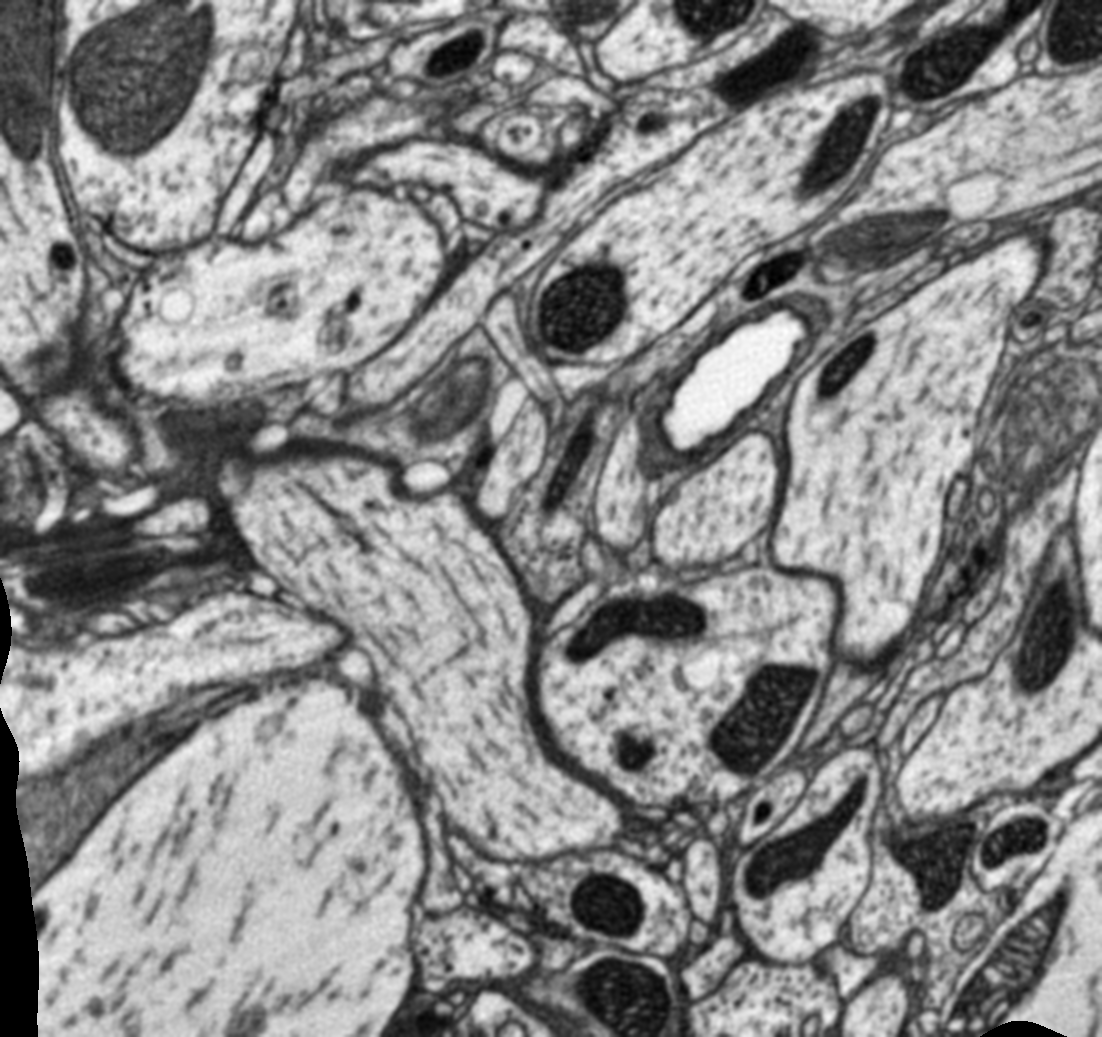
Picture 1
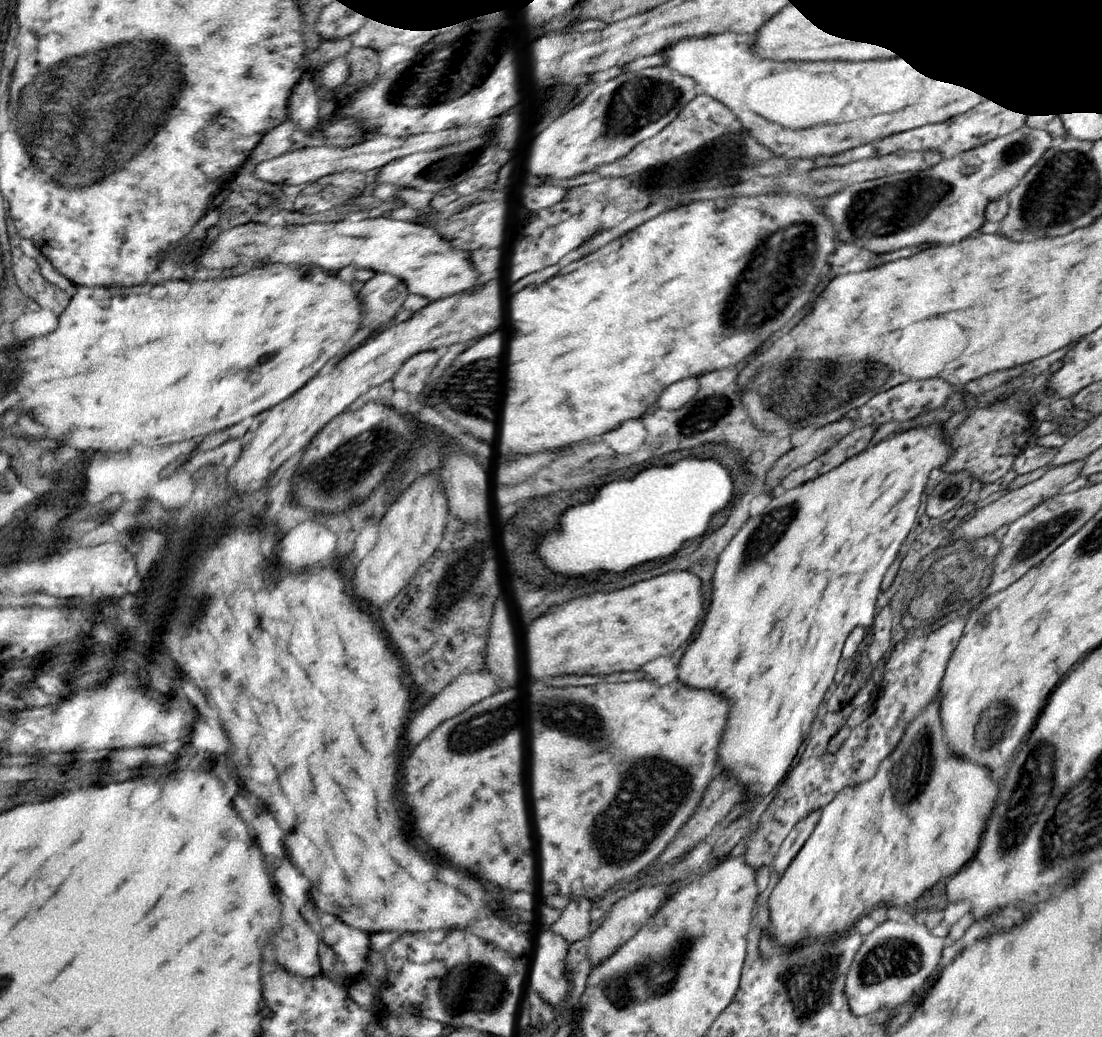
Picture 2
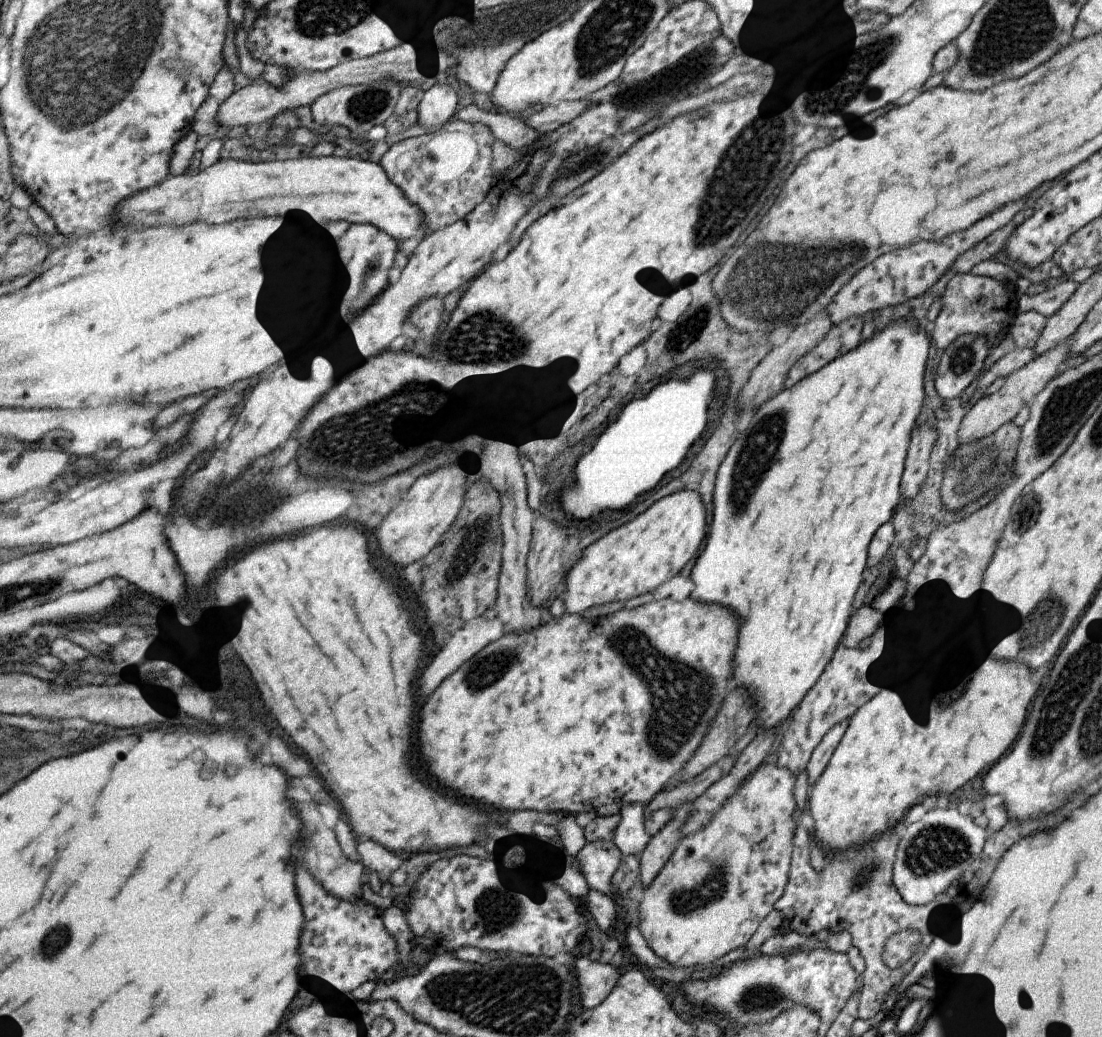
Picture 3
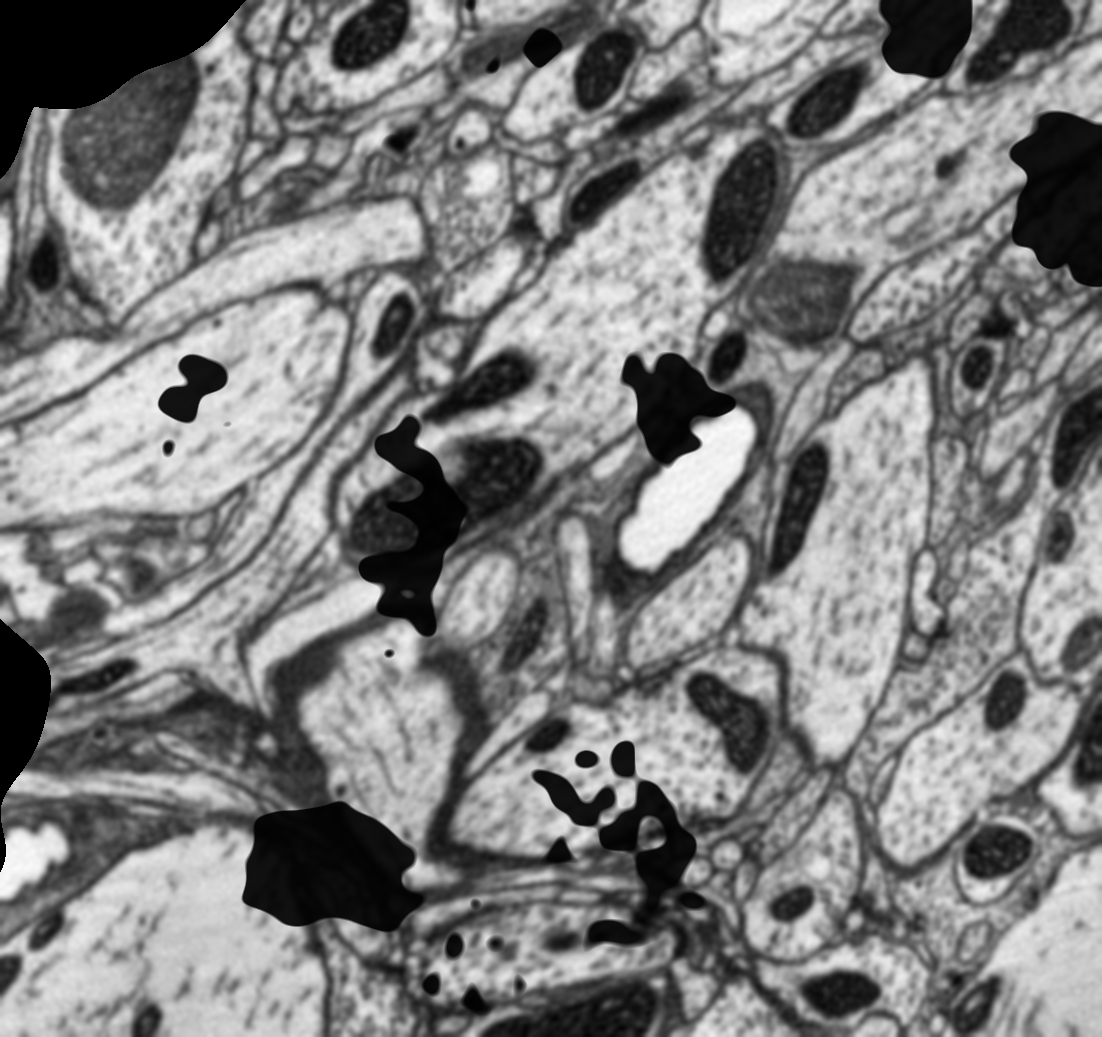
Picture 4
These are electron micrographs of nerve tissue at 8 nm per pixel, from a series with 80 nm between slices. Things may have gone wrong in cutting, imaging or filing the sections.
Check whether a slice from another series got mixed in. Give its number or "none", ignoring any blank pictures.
none

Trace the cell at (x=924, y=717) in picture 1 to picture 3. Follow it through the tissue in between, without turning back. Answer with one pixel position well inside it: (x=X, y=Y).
(x=818, y=762)

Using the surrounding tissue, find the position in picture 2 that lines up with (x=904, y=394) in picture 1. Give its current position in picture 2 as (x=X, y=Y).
(x=826, y=556)

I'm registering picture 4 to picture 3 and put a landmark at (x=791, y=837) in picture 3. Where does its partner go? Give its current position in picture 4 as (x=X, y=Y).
(x=866, y=844)

